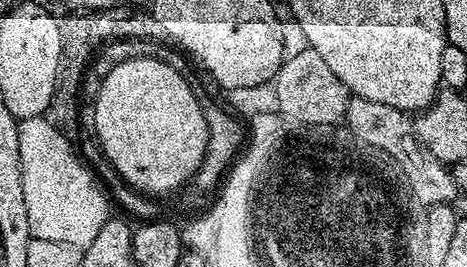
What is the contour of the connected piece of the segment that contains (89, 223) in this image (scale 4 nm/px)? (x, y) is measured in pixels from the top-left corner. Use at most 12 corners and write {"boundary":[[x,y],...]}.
{"boundary":[[47,117],[18,122],[28,232],[89,246],[107,193]]}

